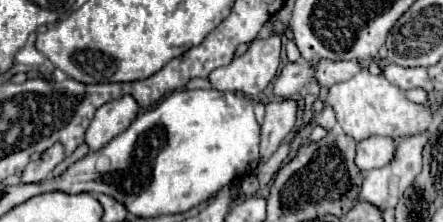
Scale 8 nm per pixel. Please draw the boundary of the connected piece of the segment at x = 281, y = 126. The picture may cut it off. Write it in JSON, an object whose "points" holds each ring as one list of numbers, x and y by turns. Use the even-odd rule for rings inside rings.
{"points":[[278,100,266,104,266,116,260,132,260,156,258,160,250,162,244,176,256,174,258,166,266,162,276,152,276,148,286,140,286,136,292,132,296,124,296,110,298,106,292,100]]}

